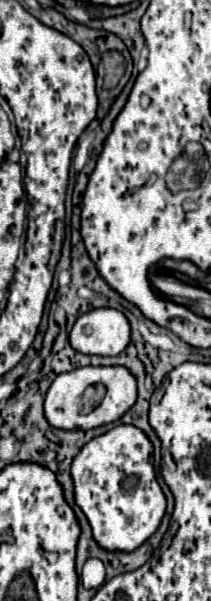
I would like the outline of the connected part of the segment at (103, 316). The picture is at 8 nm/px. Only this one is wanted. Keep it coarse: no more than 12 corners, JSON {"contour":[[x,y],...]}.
{"contour":[[117,309],[75,321],[69,341],[85,355],[119,355],[131,327]]}

